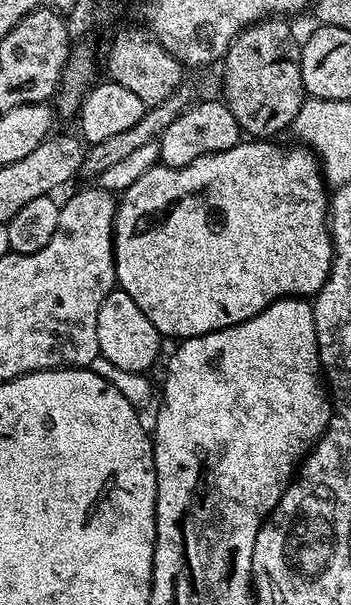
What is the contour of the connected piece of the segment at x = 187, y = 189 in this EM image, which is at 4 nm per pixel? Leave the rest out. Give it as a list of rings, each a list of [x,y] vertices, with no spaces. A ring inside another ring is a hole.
[[[241,141],[234,149],[198,157],[190,165],[151,167],[134,185],[130,185],[119,196],[116,204],[116,223],[112,226],[112,248],[116,262],[116,282],[119,290],[124,291],[150,317],[150,325],[158,329],[161,336],[168,335],[175,341],[205,335],[230,325],[238,325],[250,317],[260,315],[262,309],[274,301],[289,297],[315,297],[332,271],[332,233],[330,230],[330,191],[324,182],[324,174],[319,160],[303,146],[279,147],[276,141]]]

